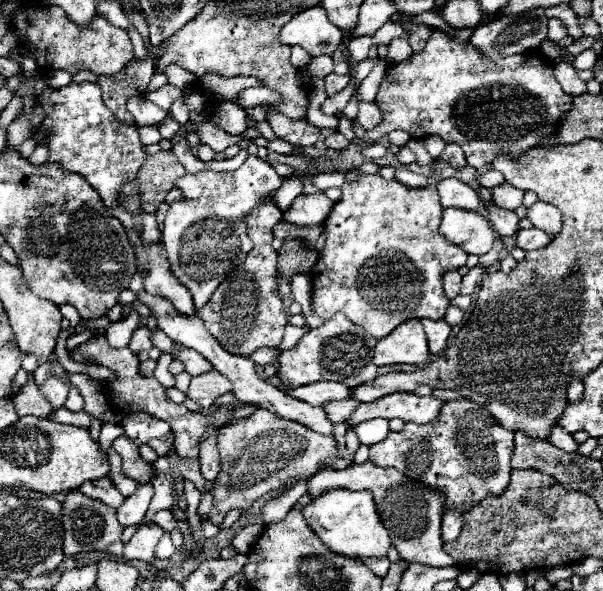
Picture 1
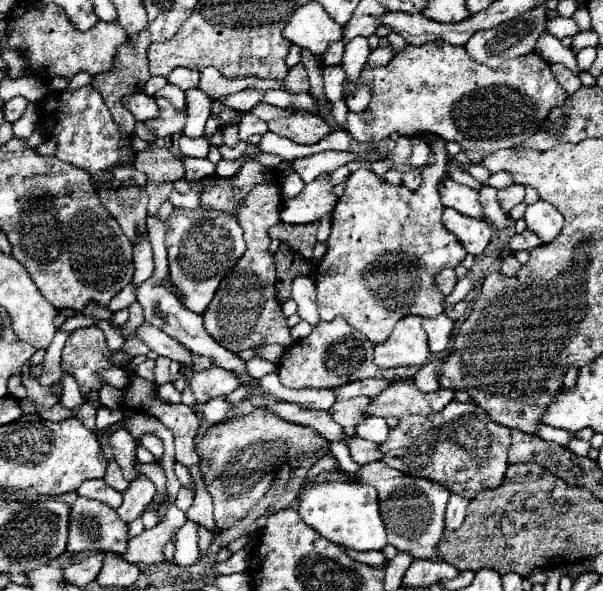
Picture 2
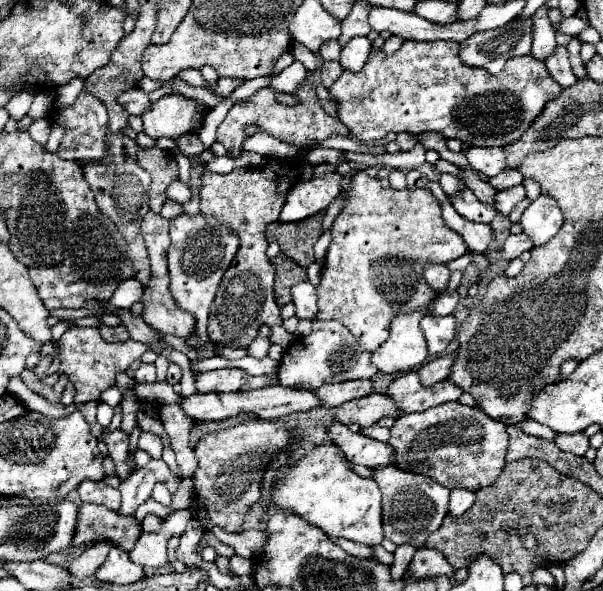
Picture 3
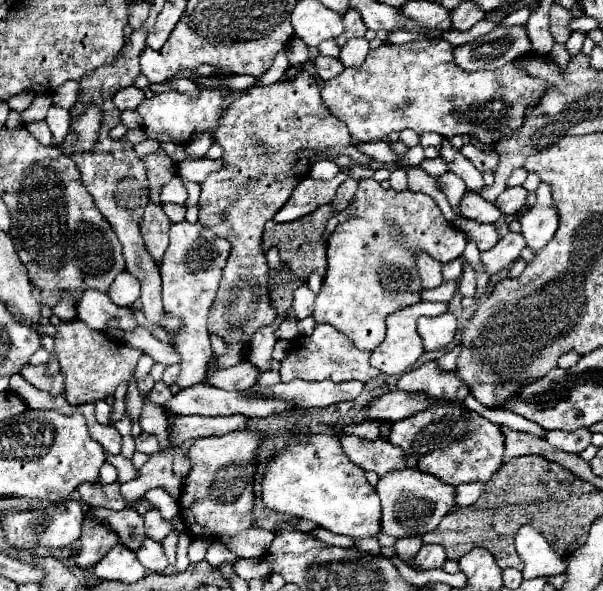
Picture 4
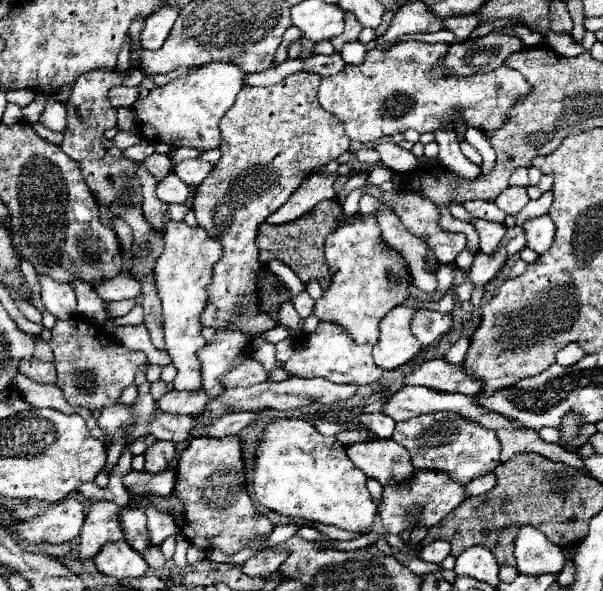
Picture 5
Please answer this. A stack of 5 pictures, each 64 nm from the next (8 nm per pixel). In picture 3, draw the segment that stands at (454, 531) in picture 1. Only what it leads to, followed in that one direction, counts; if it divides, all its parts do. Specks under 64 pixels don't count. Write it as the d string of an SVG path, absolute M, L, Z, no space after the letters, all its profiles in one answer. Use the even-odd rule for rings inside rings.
M456 488L450 494L450 508L448 508L448 516L458 518L462 516L472 504L474 504L474 492L464 492L464 488Z

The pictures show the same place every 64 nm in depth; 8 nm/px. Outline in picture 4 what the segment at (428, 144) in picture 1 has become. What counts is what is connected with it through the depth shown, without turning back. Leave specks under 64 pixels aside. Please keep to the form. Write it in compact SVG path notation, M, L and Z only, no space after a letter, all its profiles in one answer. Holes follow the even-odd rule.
M362 178L358 180L358 190L352 198L354 212L348 216L346 222L340 222L334 230L334 234L328 240L326 252L328 252L328 268L322 282L322 290L316 296L314 306L314 320L316 322L328 322L336 328L340 328L344 334L350 336L350 340L360 350L374 350L382 344L386 338L386 318L406 306L414 306L422 302L420 292L424 290L420 284L418 268L416 268L416 252L426 252L438 262L450 262L458 256L462 256L466 246L466 236L462 232L456 232L442 216L436 202L424 194L424 192L396 192L396 190L384 190L374 178Z

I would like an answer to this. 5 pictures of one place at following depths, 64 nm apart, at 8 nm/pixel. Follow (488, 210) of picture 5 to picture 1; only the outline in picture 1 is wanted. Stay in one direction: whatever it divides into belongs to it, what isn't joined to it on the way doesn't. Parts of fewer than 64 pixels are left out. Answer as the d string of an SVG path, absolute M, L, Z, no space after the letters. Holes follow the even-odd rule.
M448 178L448 180L440 180L436 184L438 196L440 196L440 204L444 208L468 208L468 210L478 210L480 206L480 198L478 194L464 184L458 178Z

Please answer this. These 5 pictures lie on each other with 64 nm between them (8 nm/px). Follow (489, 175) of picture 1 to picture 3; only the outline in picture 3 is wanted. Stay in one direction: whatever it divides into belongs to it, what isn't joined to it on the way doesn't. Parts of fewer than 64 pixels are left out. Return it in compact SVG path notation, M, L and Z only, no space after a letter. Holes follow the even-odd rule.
M502 170L498 176L491 177L488 183L497 191L502 191L506 190L506 188L512 188L516 184L522 184L522 176L516 170L508 170L508 172Z

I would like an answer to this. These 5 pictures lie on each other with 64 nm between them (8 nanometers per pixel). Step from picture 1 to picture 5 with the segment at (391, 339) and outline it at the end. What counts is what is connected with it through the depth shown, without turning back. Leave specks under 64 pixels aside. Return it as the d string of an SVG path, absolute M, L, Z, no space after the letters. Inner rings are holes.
M398 306L382 318L380 340L374 346L374 364L382 370L396 370L422 350L422 344L410 332L410 322L418 308L420 306Z

